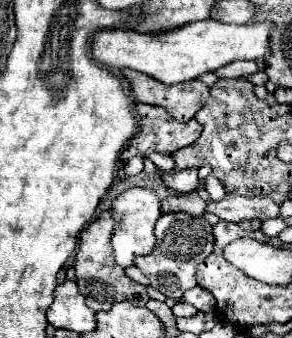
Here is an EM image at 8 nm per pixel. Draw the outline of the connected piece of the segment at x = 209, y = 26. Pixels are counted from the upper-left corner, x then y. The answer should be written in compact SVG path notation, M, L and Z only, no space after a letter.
M203 20L195 24L187 24L187 28L175 28L175 32L163 34L141 34L135 30L111 30L99 32L95 36L93 52L95 58L107 66L115 68L131 68L153 76L163 84L181 84L187 80L195 80L201 74L215 72L221 66L227 66L237 60L259 60L271 54L271 30L275 24L259 22L259 24L223 24L217 20Z

